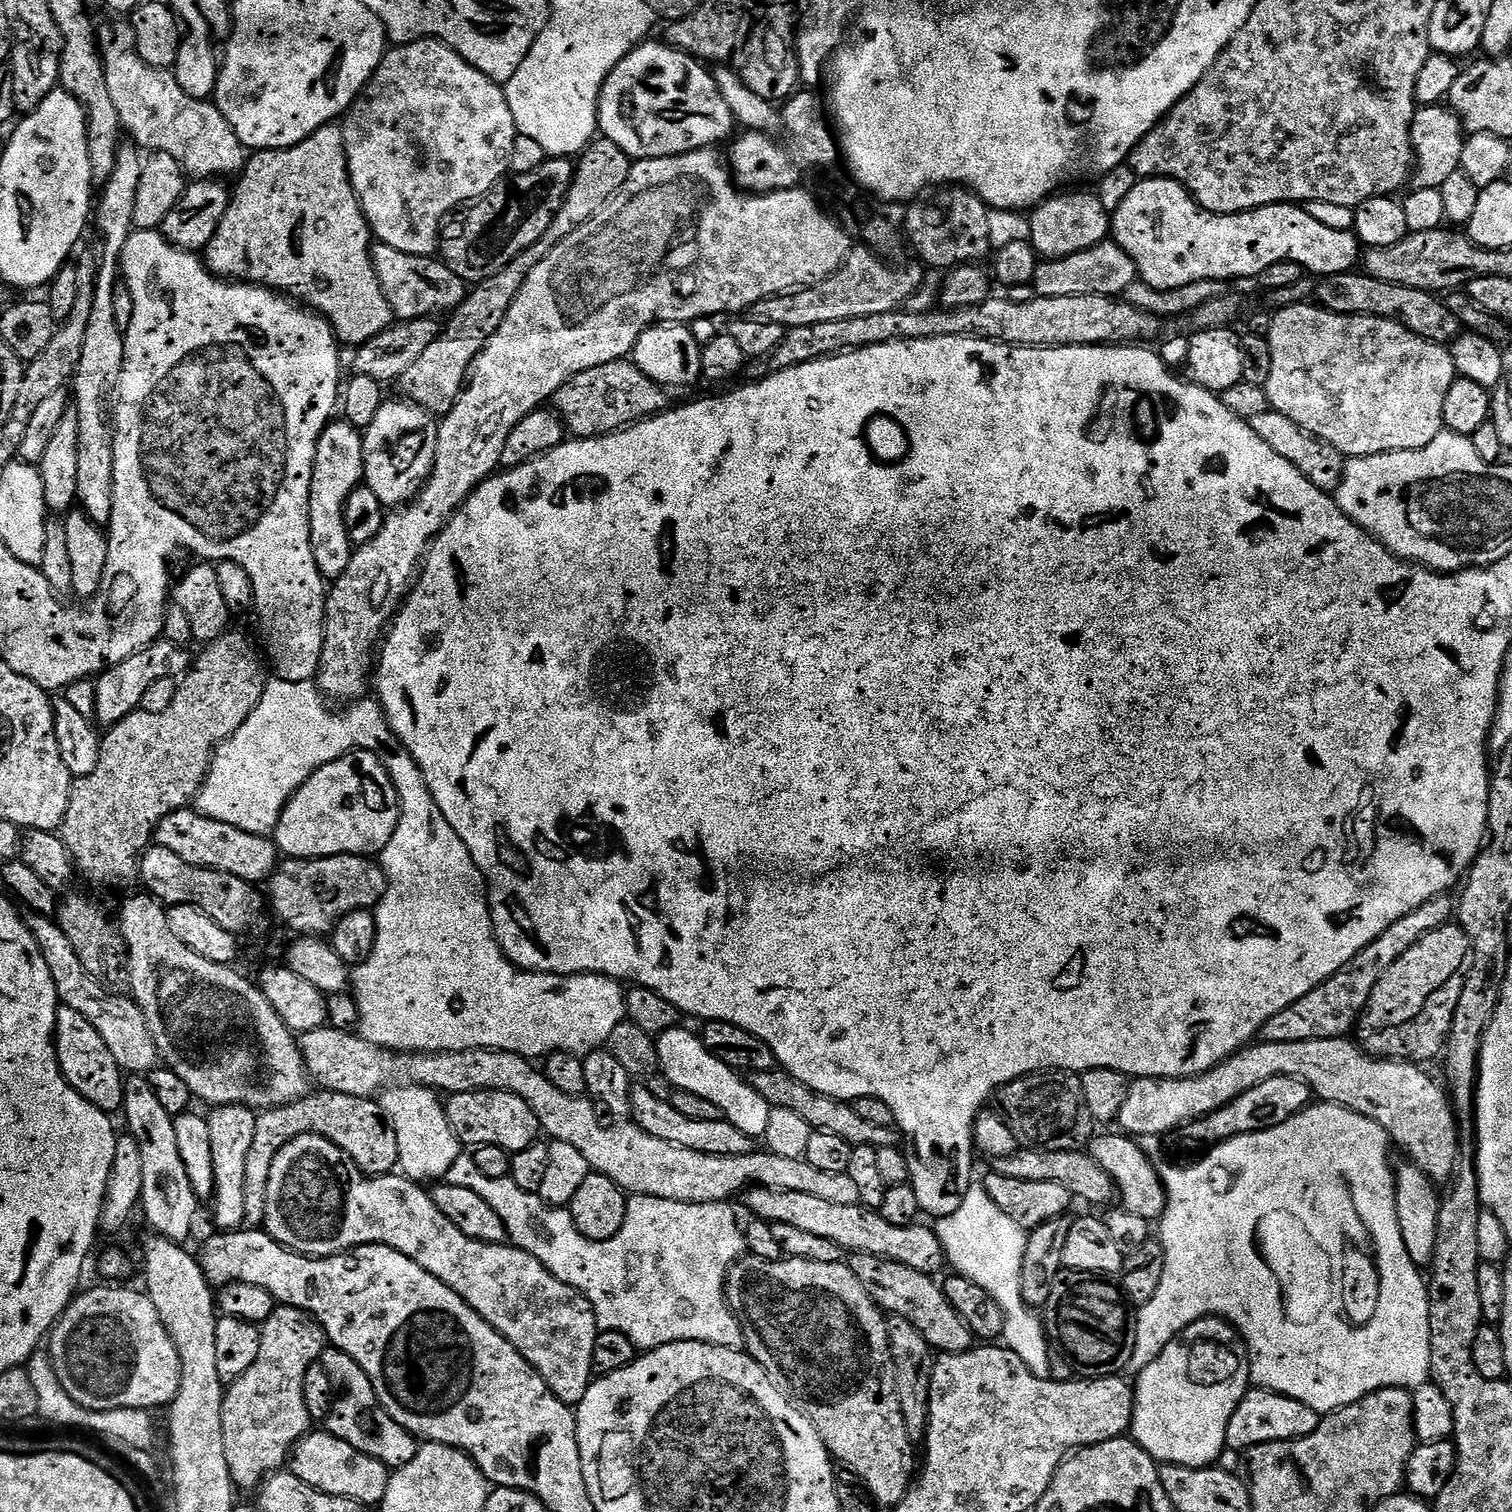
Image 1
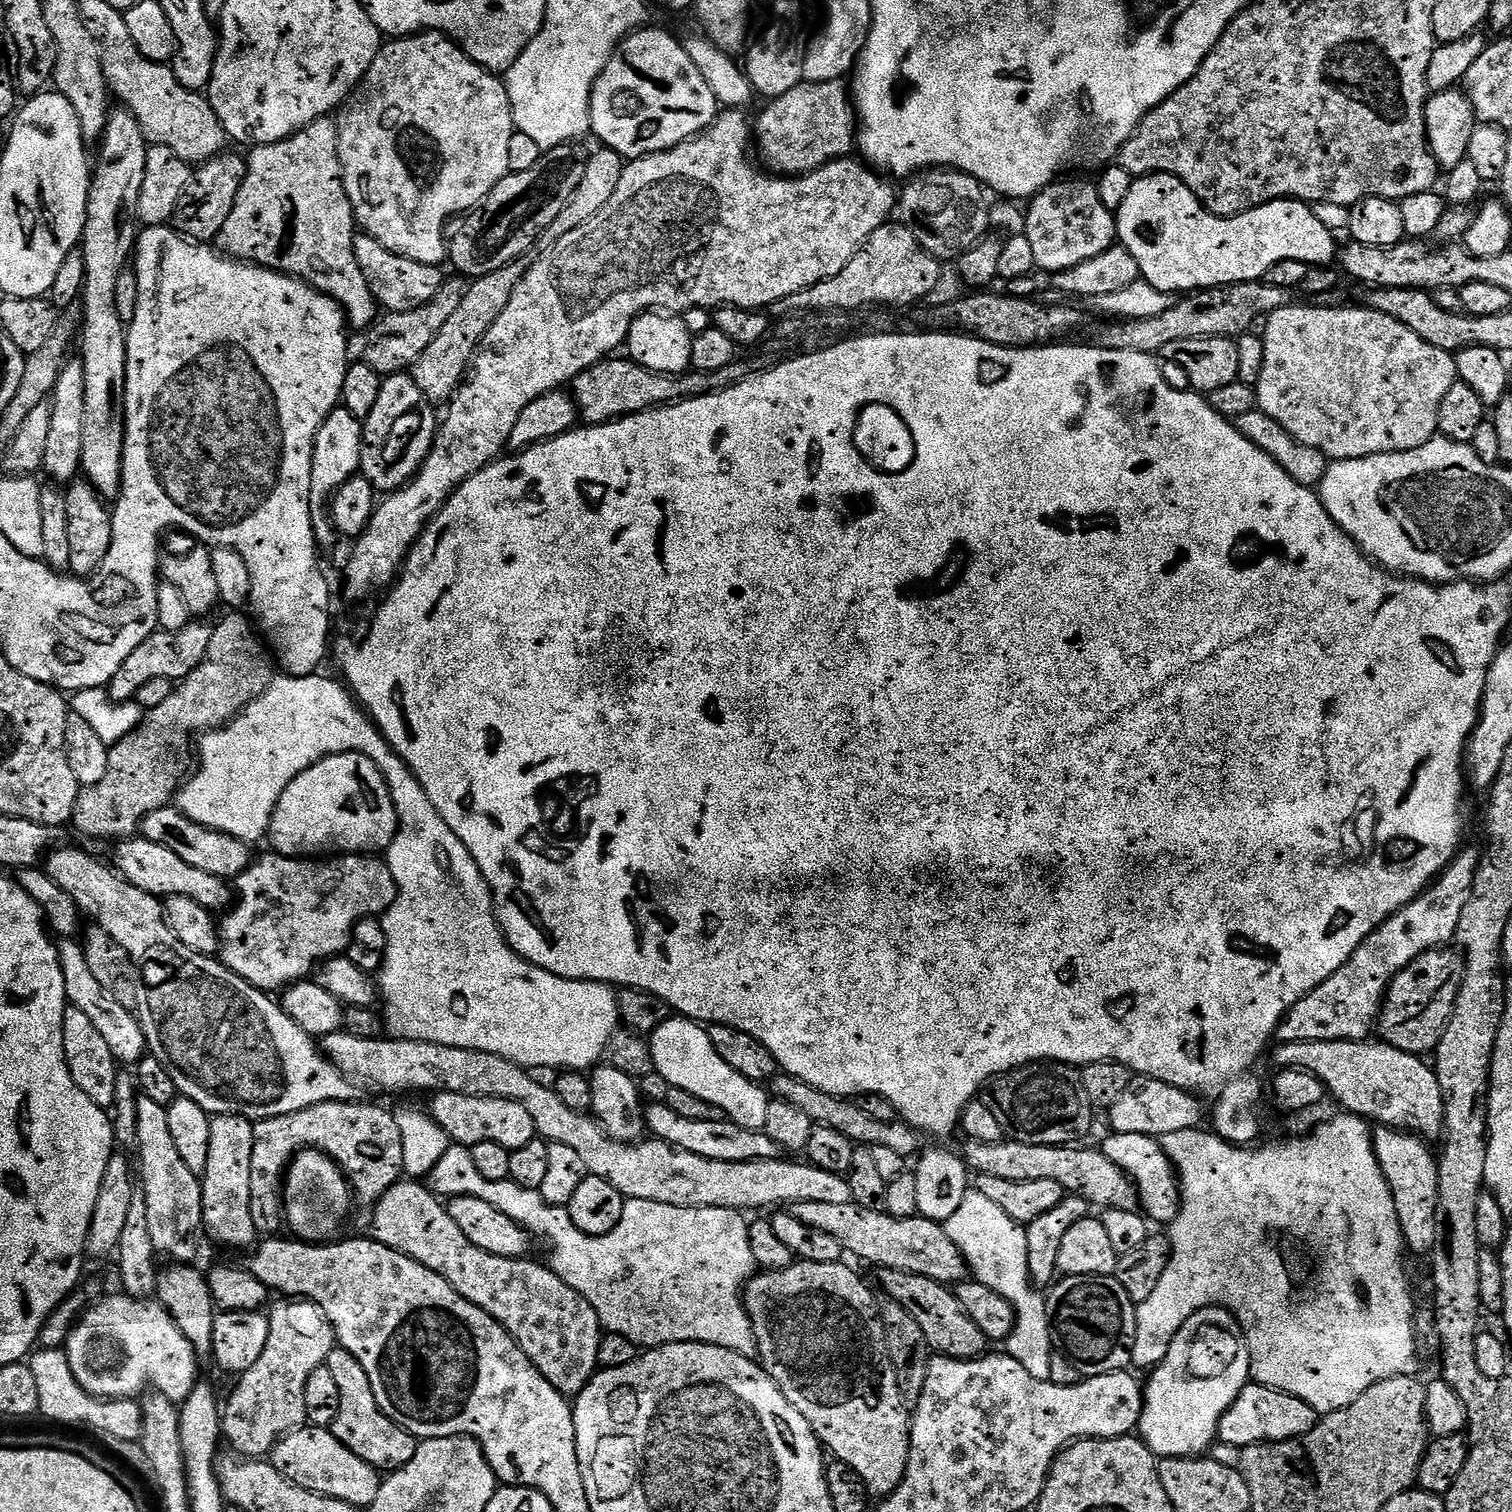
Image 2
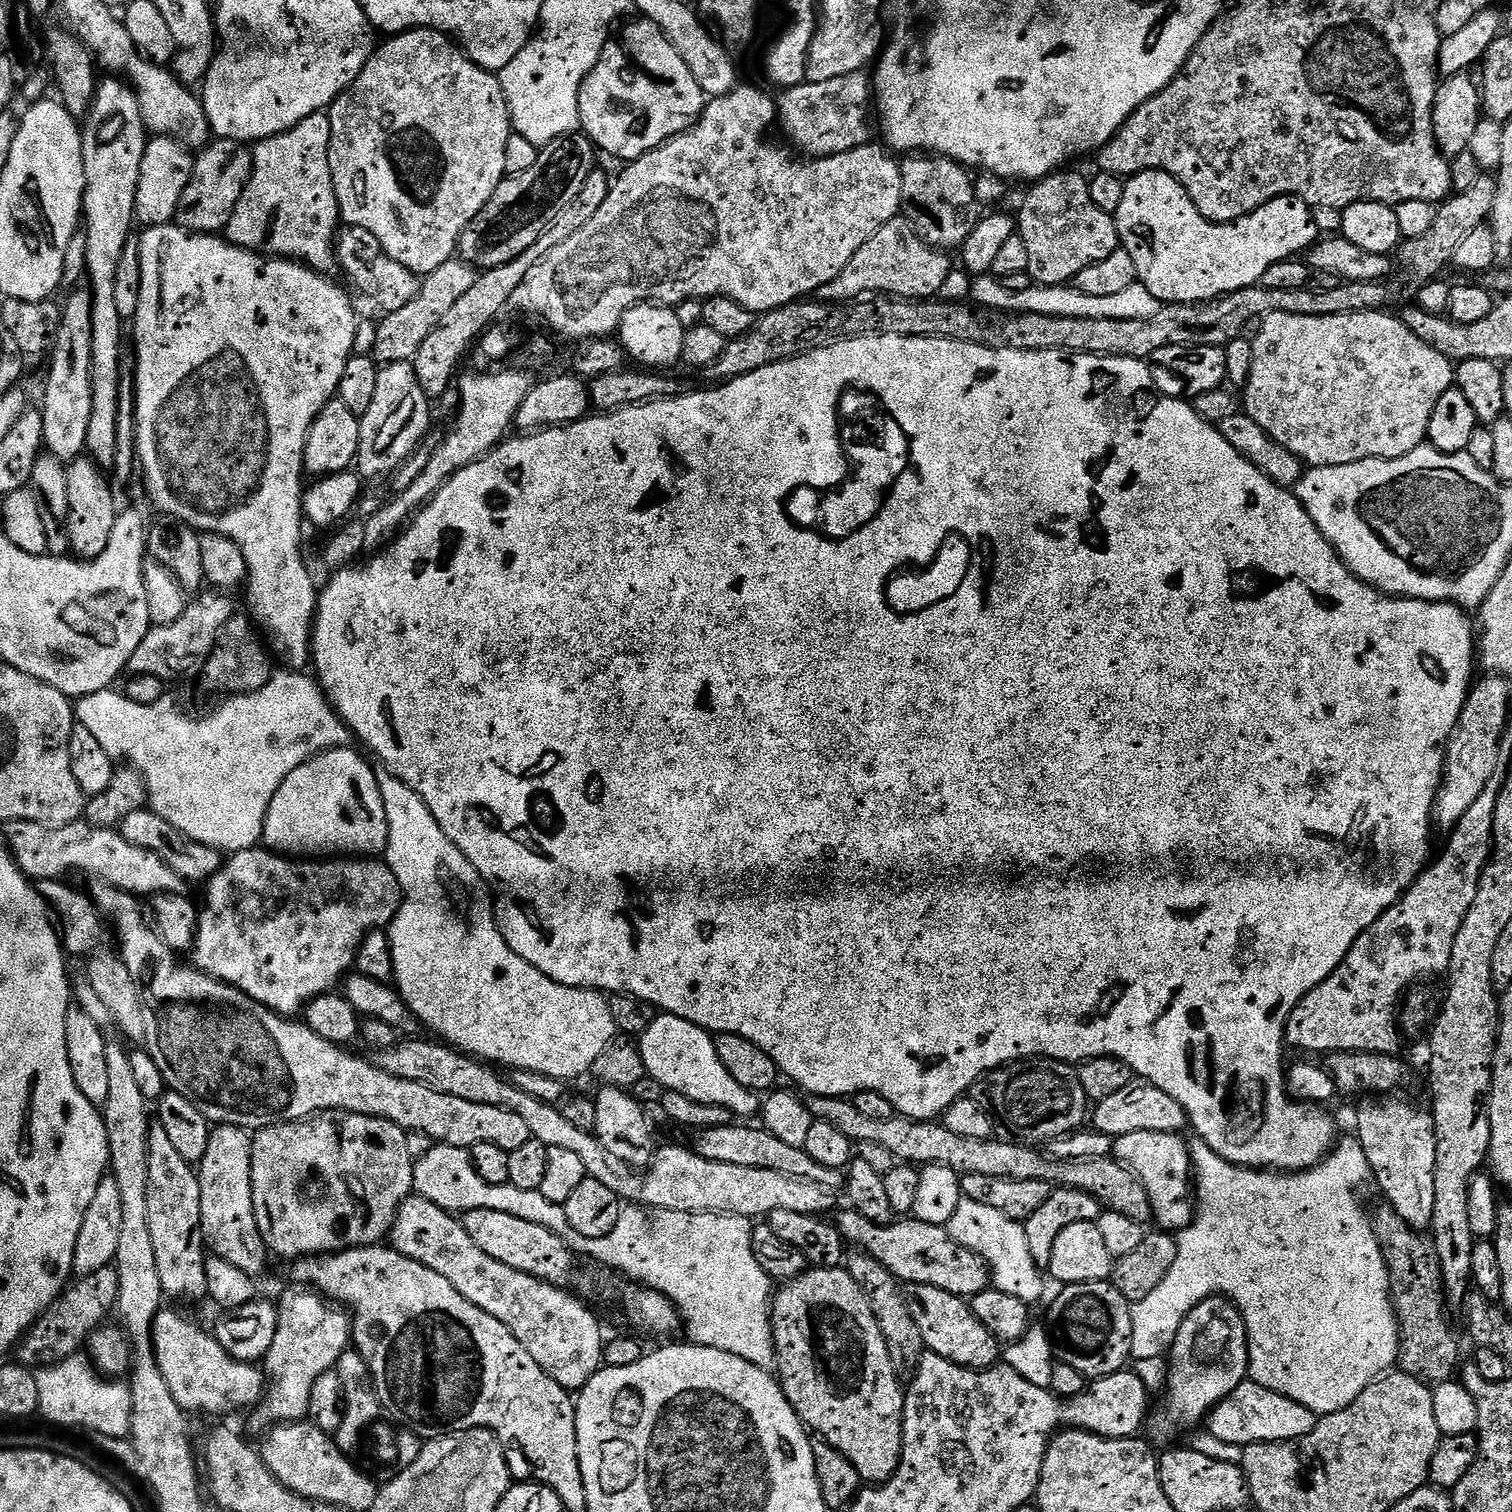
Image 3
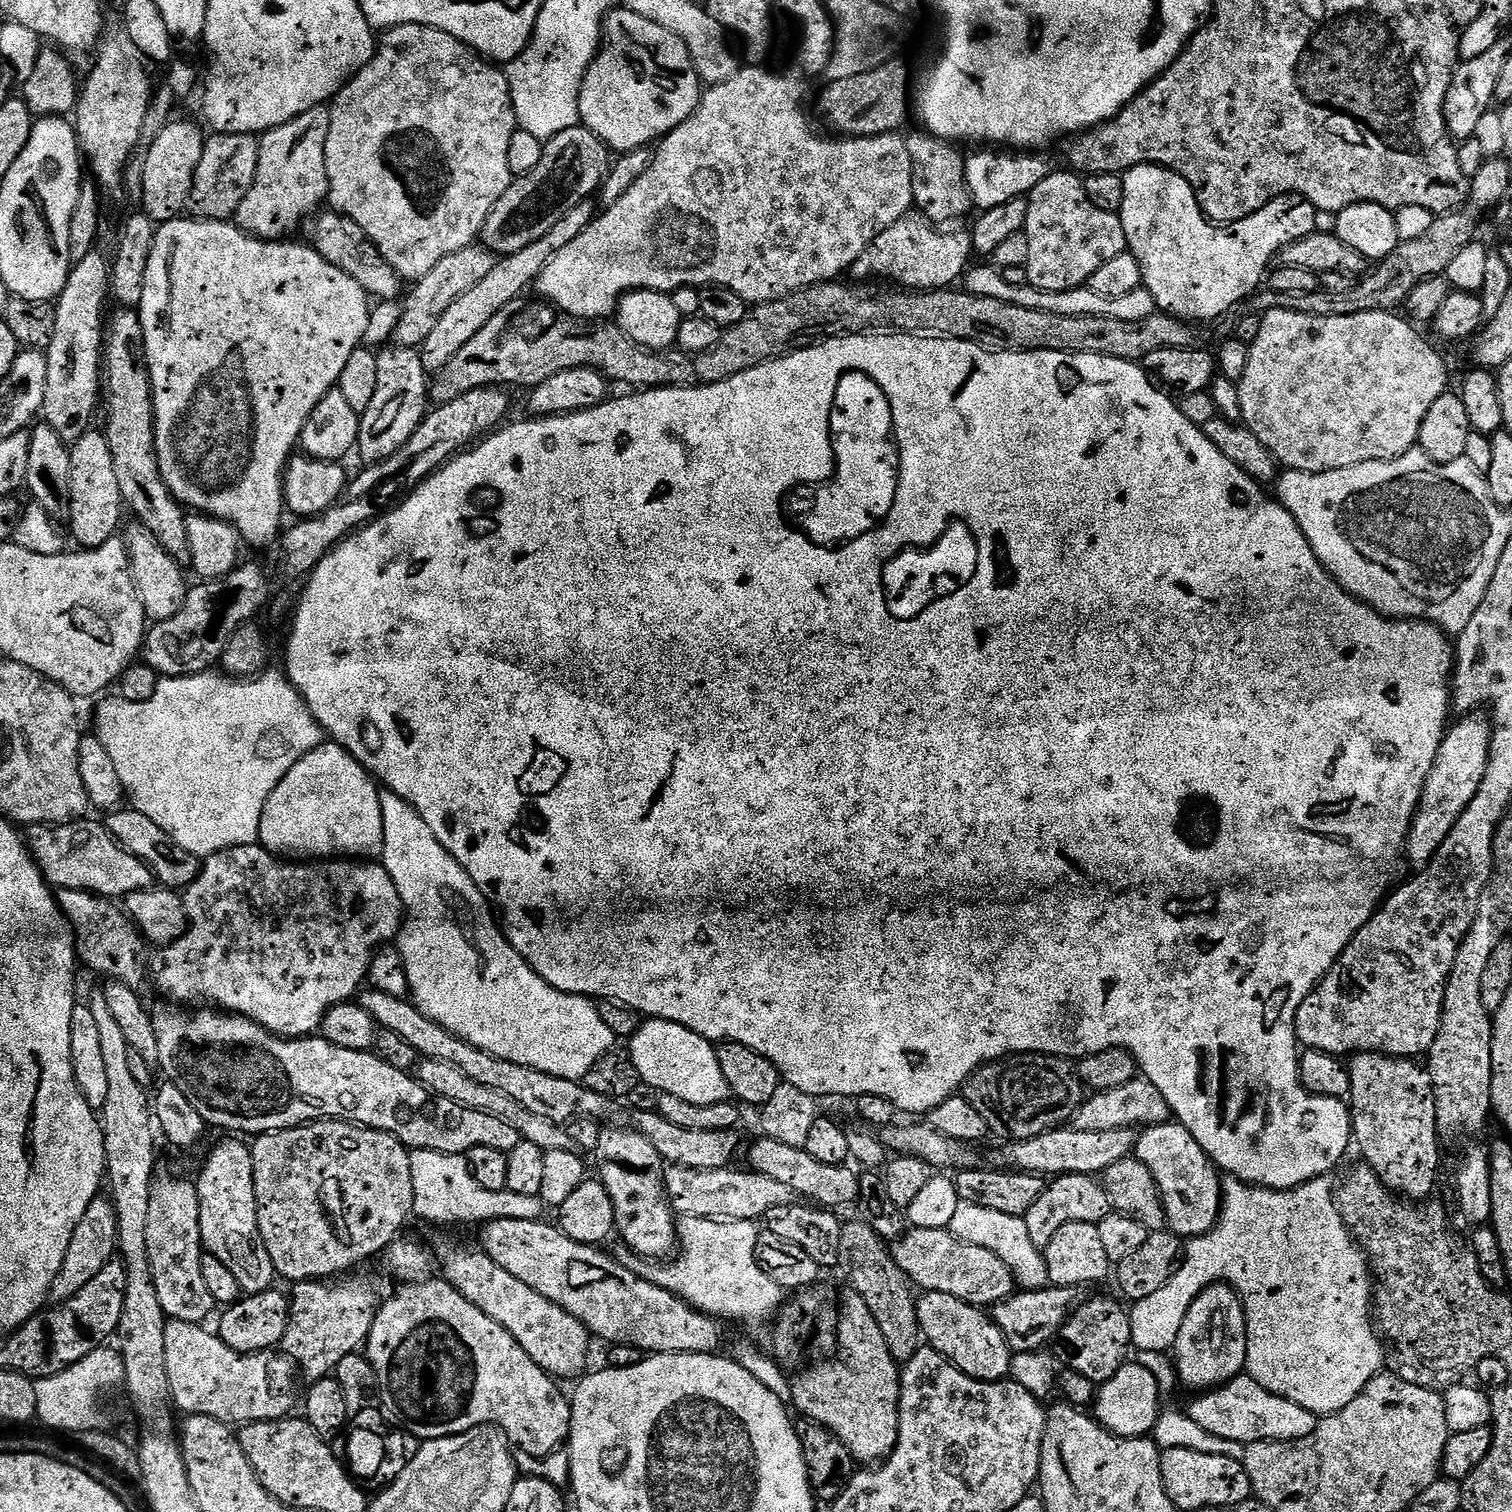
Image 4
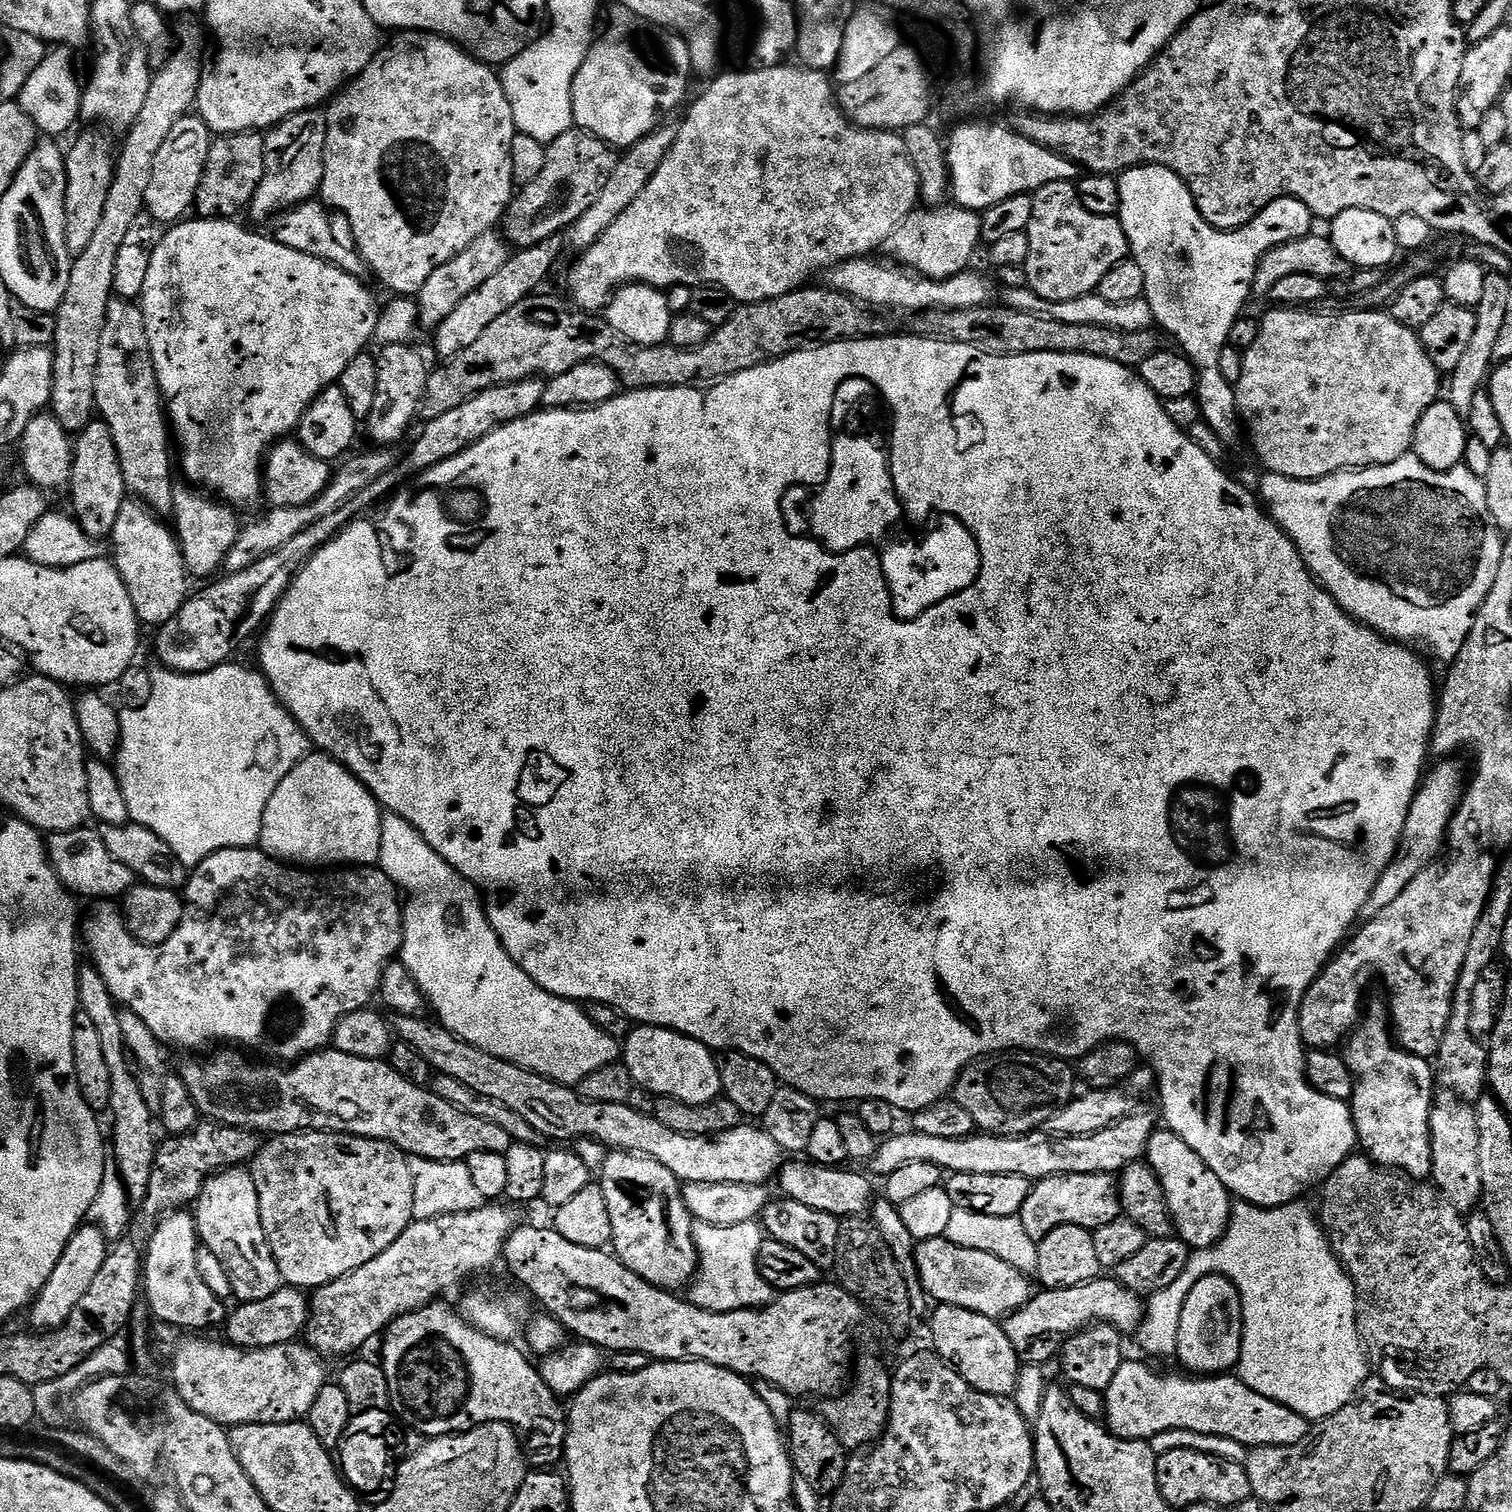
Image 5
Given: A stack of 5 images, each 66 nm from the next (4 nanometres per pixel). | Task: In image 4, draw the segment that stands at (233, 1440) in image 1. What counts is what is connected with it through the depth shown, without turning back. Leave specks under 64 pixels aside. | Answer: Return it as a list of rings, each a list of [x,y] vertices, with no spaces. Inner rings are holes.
[[[348,1278],[335,1282],[302,1280],[291,1285],[282,1352],[296,1363],[303,1379],[305,1376],[308,1382],[331,1377],[335,1373],[332,1371],[347,1356],[354,1355],[359,1348],[361,1351],[367,1345],[376,1311],[381,1306],[381,1297],[376,1297],[375,1290],[368,1288],[366,1281],[344,1279]]]

